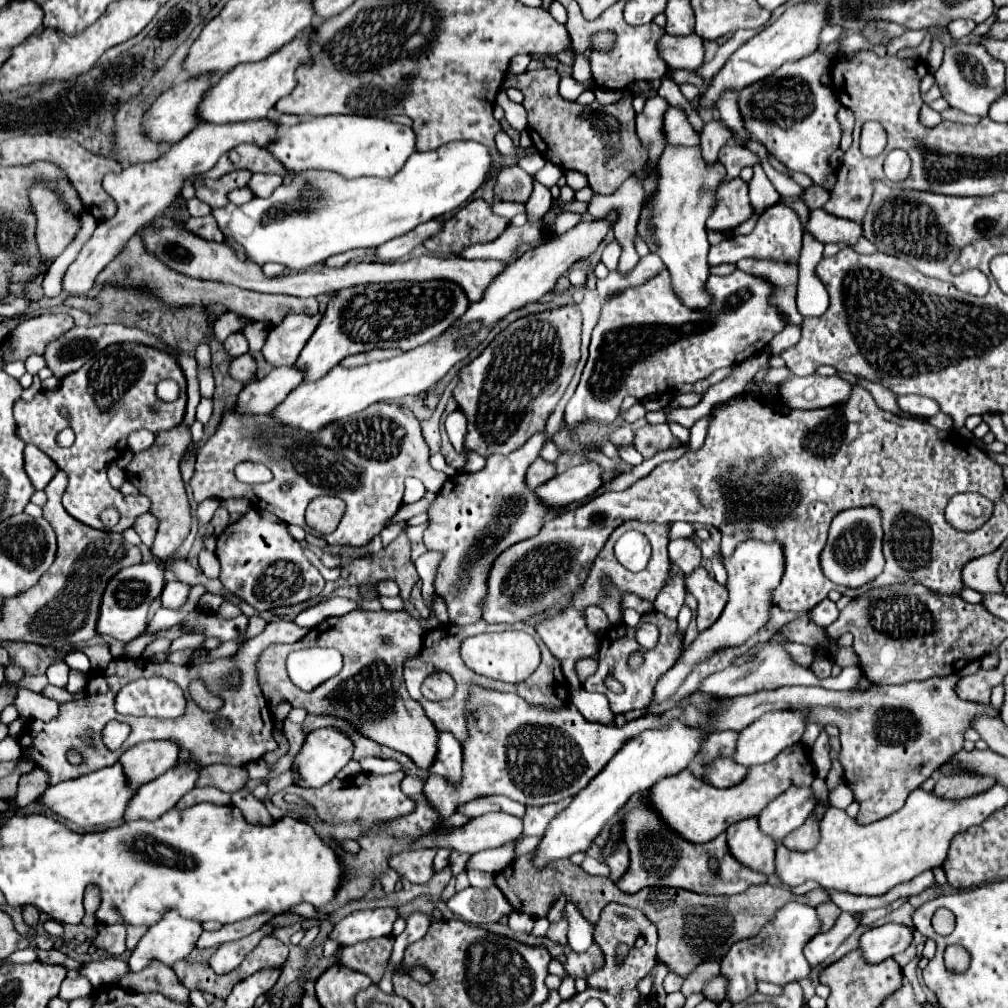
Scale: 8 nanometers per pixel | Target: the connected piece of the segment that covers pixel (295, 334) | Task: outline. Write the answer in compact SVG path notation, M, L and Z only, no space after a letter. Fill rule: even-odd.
M288 315L284 321L268 331L268 339L262 347L264 359L272 367L284 367L284 365L294 365L298 359L302 345L308 341L308 337L314 333L318 321L318 315Z

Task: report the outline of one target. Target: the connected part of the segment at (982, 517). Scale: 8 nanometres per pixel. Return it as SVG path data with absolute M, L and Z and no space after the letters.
M961 493L950 499L945 518L954 529L972 532L989 519L993 508L994 504L978 493Z

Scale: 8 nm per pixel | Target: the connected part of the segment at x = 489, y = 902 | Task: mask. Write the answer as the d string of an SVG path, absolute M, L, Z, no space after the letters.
M466 887L464 891L448 899L448 909L460 919L476 925L494 923L502 915L512 913L512 905L498 887L490 887L490 889Z

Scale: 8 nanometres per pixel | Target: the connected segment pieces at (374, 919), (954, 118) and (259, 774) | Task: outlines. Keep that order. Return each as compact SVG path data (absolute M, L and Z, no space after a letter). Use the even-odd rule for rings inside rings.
M396 907L356 911L346 919L342 919L340 923L336 923L328 939L336 941L340 947L348 947L348 945L382 937L382 935L390 935L392 925L398 917L400 915Z
M946 109L942 111L942 119L944 121L952 121L952 123L978 123L980 117L976 115L966 115L964 111L958 111L958 109Z
M254 761L254 763L248 763L248 765L246 765L246 771L248 771L248 777L250 777L250 779L258 779L258 781L260 781L260 779L264 779L264 775L268 773L268 765L266 765L264 761L258 761L258 763Z

